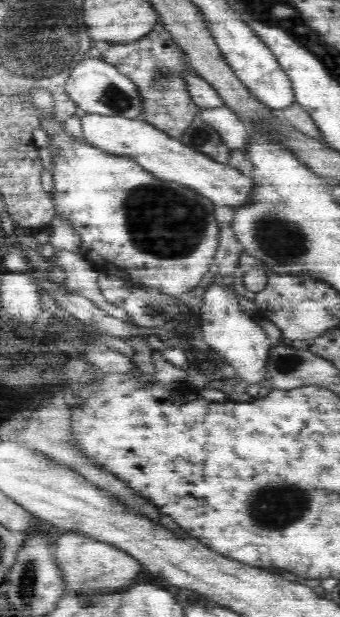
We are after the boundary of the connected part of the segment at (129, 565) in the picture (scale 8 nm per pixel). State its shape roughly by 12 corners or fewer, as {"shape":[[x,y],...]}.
{"shape":[[81,533],[53,558],[65,594],[90,600],[127,589],[142,564]]}

